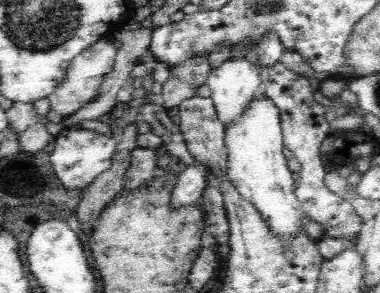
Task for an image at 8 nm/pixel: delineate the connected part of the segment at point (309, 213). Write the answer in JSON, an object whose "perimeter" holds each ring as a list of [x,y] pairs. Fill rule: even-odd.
{"perimeter":[[[280,60],[270,67],[264,67],[259,63],[257,65],[262,78],[262,92],[275,102],[276,109],[280,112],[283,144],[294,152],[294,158],[301,167],[295,195],[308,221],[320,223],[324,227],[323,235],[334,239],[350,241],[359,237],[364,220],[358,216],[350,202],[343,200],[340,195],[330,191],[324,184],[326,171],[320,160],[319,149],[321,141],[324,141],[330,131],[330,123],[324,118],[326,108],[314,100],[314,91],[308,79],[286,68]]]}

